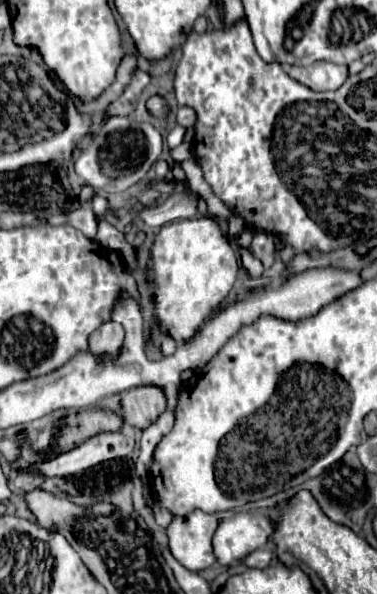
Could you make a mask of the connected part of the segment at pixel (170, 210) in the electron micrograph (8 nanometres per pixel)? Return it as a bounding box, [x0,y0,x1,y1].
[141,189,199,227]

